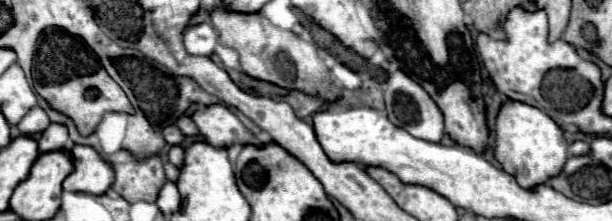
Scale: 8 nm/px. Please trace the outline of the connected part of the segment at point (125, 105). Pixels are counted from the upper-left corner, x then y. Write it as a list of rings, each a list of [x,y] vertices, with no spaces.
[[[45,28],[35,46],[37,48],[31,64],[33,90],[41,94],[51,108],[71,116],[83,136],[95,132],[105,112],[135,112],[121,86],[105,72],[95,52],[79,36],[73,36],[61,28]]]

